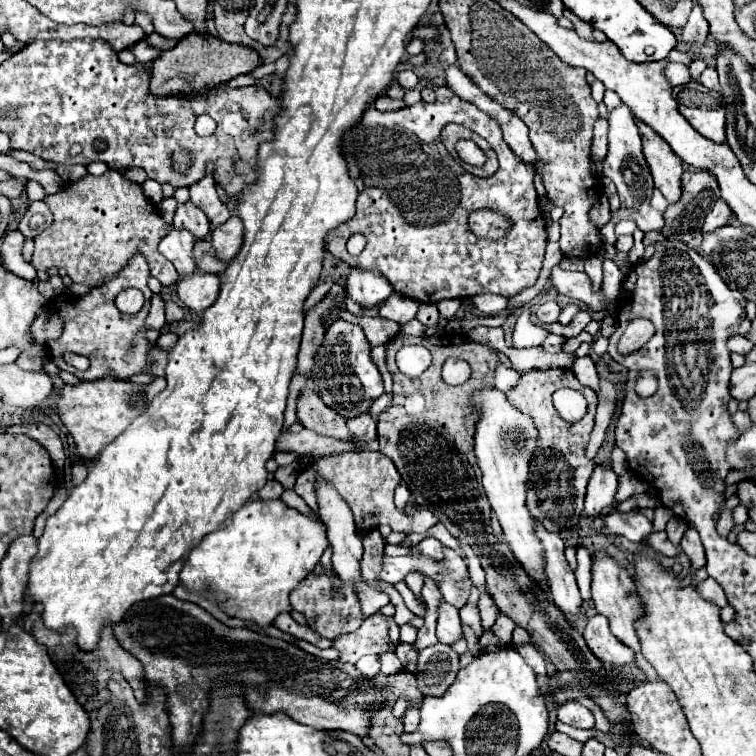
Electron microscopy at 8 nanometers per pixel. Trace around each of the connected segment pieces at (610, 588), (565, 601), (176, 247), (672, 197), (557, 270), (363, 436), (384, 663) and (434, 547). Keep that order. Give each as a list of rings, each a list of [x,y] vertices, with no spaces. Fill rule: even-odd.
[[[597,555],[593,557],[593,581],[591,581],[591,593],[593,593],[593,605],[597,609],[597,613],[605,615],[609,619],[609,625],[611,625],[611,633],[621,641],[625,643],[627,647],[631,647],[635,651],[635,665],[647,675],[647,681],[659,681],[659,677],[655,675],[653,667],[643,659],[639,647],[639,637],[637,637],[637,631],[635,631],[635,623],[639,619],[643,619],[643,603],[639,599],[639,595],[635,593],[635,583],[633,579],[629,577],[629,573],[619,567],[615,563],[615,559],[611,557],[605,557],[605,555]]]
[[[535,521],[535,535],[539,537],[545,549],[545,573],[549,579],[551,599],[563,613],[571,613],[575,617],[581,609],[581,595],[575,583],[575,573],[565,559],[563,539],[559,537],[559,533],[543,529],[543,525],[539,525],[537,521]]]
[[[171,227],[171,231],[159,243],[159,253],[165,255],[169,261],[173,261],[173,265],[181,277],[195,271],[195,263],[191,259],[193,241],[195,241],[195,237],[191,233],[187,233],[185,229],[177,231]]]
[[[639,123],[639,133],[643,139],[643,155],[647,157],[647,165],[651,169],[655,189],[663,193],[669,205],[679,201],[681,197],[681,171],[683,171],[683,161],[679,155],[661,139],[651,127],[645,123]]]
[[[555,265],[551,269],[551,275],[549,275],[549,281],[553,283],[553,287],[575,299],[575,301],[581,301],[585,303],[589,309],[593,311],[601,311],[603,305],[605,305],[605,297],[603,293],[593,293],[591,291],[591,281],[585,273],[577,273],[577,271],[563,271],[559,265]]]
[[[369,411],[361,413],[359,417],[347,419],[347,427],[349,427],[349,431],[351,431],[351,435],[355,439],[373,441],[377,437],[377,421],[375,421],[375,417]]]
[[[388,650],[385,653],[381,653],[379,659],[381,659],[381,673],[391,675],[391,673],[403,671],[403,665],[394,652]]]
[[[425,537],[425,539],[421,539],[419,543],[415,543],[413,547],[415,547],[419,553],[427,555],[427,557],[433,557],[433,559],[443,557],[443,555],[441,555],[443,545],[441,545],[441,543],[439,543],[435,537]]]

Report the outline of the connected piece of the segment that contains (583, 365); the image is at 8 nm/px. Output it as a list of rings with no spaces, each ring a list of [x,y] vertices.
[[[581,357],[581,359],[575,359],[571,371],[575,373],[575,377],[579,379],[581,385],[589,385],[591,389],[597,391],[597,385],[599,385],[599,375],[595,371],[595,365],[591,361],[591,357]]]

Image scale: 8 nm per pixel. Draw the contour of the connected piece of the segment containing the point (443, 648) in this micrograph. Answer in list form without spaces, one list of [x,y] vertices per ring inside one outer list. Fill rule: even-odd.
[[[443,643],[425,647],[417,659],[417,685],[425,697],[441,697],[455,681],[460,669],[459,655]]]

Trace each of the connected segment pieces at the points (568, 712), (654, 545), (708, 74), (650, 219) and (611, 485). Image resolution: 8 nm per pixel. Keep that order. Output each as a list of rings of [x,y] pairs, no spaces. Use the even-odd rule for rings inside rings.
[[[563,703],[557,709],[557,719],[567,725],[581,727],[581,729],[593,729],[593,725],[595,725],[593,713],[587,707],[583,707],[581,703]]]
[[[665,531],[651,533],[651,537],[647,537],[647,545],[649,545],[651,549],[655,549],[657,553],[667,555],[667,557],[675,557],[675,555],[679,555],[679,549],[677,549],[675,545],[671,545],[671,541],[667,539],[667,533],[665,533]]]
[[[707,67],[707,69],[701,73],[699,83],[701,83],[701,85],[705,85],[707,89],[715,89],[715,91],[719,91],[719,79],[717,79],[717,71],[715,71],[713,67]]]
[[[645,203],[643,207],[635,209],[633,211],[633,217],[635,217],[635,223],[641,231],[661,231],[665,221],[663,221],[663,215],[655,209],[649,207],[649,203]]]
[[[597,465],[587,485],[585,513],[589,517],[597,517],[603,509],[613,505],[615,493],[617,493],[617,475],[613,473],[613,469]]]

